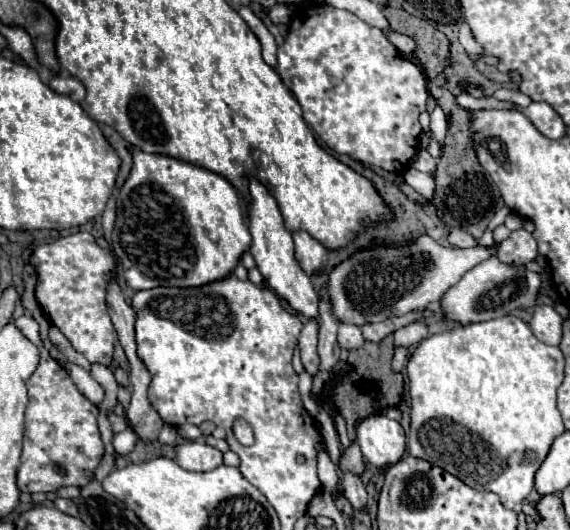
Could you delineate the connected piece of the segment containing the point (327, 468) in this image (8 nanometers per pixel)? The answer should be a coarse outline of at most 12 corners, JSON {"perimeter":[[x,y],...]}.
{"perimeter":[[327,452],[317,456],[317,472],[323,488],[337,498],[337,466]]}

